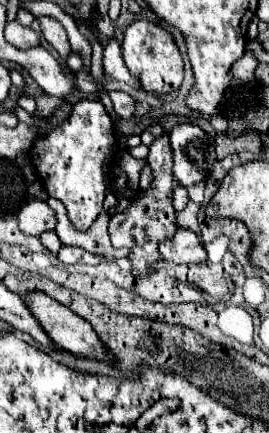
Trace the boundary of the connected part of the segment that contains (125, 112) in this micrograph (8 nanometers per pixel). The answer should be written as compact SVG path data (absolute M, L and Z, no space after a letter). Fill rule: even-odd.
M121 90L109 92L109 98L113 102L113 110L115 114L119 114L119 118L131 118L133 116L133 108L135 108L135 100Z

